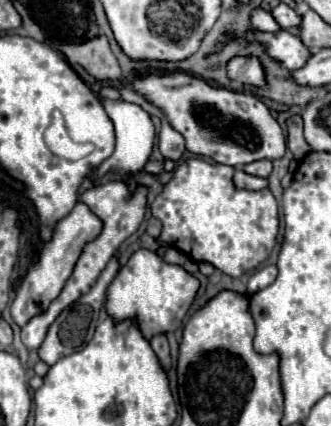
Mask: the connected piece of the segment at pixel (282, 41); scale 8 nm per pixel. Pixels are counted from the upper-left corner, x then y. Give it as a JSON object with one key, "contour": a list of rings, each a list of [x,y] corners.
{"contour":[[[251,29],[245,33],[243,43],[261,43],[267,47],[271,59],[275,59],[281,67],[293,71],[305,65],[305,57],[309,57],[307,47],[293,33],[281,29],[279,33],[265,33],[259,29]]]}

